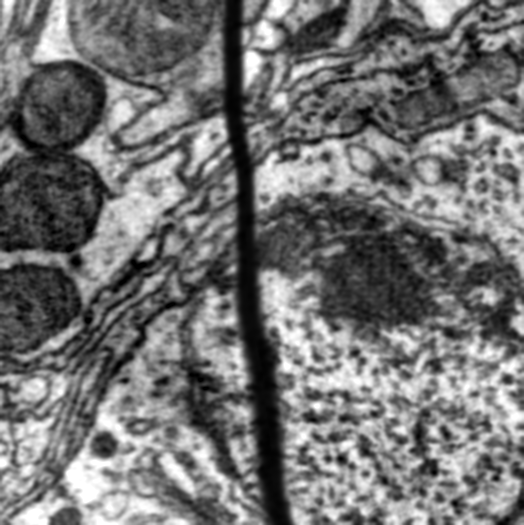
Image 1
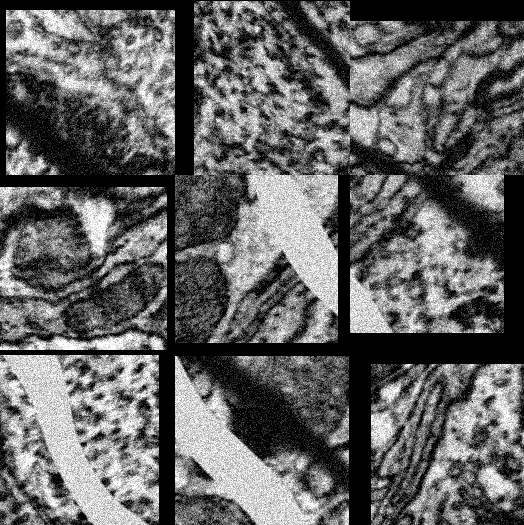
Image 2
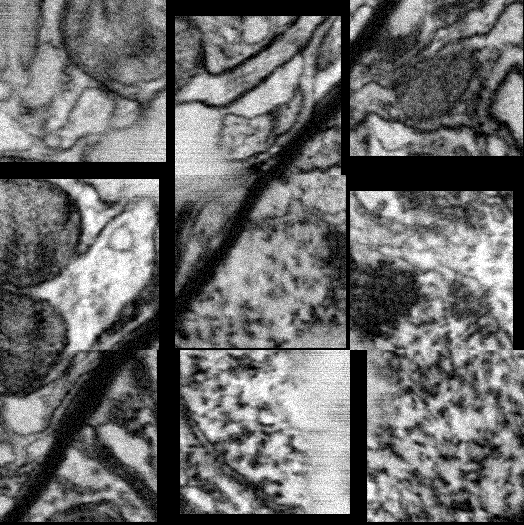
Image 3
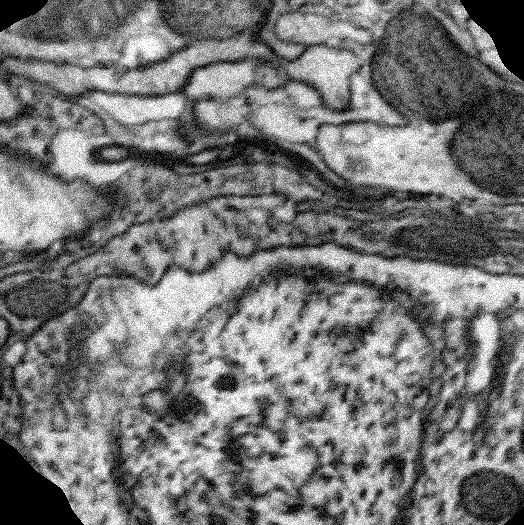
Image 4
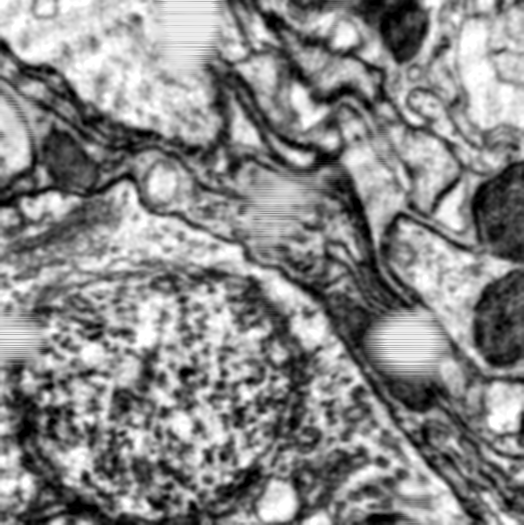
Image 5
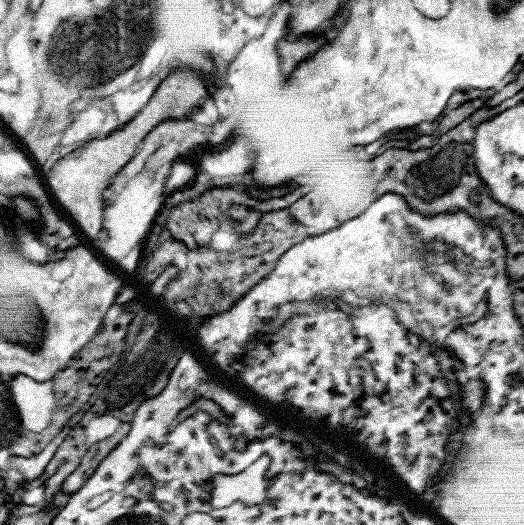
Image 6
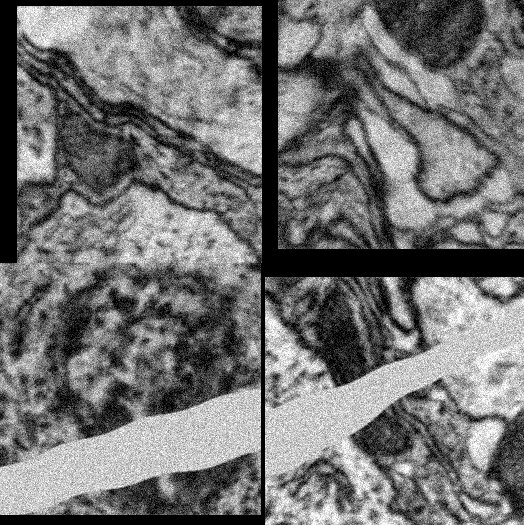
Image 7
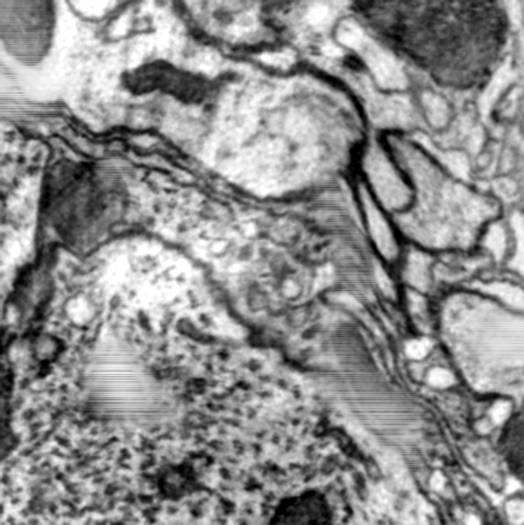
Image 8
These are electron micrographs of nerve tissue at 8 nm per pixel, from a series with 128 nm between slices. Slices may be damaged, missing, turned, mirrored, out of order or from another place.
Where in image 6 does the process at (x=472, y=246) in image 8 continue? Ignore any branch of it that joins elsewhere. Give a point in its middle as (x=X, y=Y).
(x=74, y=187)

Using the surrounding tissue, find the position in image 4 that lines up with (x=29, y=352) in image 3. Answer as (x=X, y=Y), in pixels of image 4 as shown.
(x=498, y=170)

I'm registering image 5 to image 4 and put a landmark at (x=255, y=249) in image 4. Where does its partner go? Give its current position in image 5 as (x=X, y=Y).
(x=267, y=250)

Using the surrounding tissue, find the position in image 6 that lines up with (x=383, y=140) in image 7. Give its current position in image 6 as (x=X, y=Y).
(x=142, y=187)

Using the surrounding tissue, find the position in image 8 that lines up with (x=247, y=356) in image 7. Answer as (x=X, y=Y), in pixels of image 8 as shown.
(x=264, y=393)

